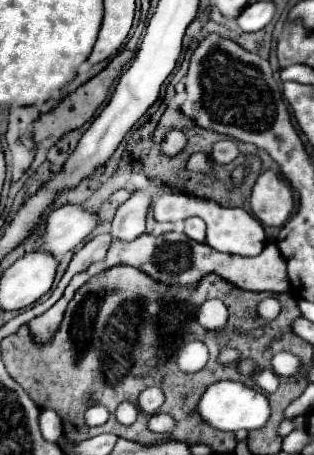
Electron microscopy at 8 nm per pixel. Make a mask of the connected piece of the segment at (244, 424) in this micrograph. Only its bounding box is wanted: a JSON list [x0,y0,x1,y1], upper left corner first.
[198,381,272,431]

